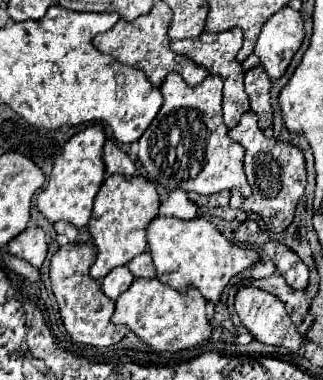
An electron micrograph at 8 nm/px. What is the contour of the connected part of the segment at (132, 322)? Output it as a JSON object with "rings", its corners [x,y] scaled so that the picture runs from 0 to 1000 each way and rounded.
{"rings":[[[418,732],[362,784],[344,842],[350,853],[387,853],[486,926],[554,926],[647,889],[653,858],[635,826],[635,795],[641,789],[610,768],[610,758],[573,758],[554,768],[492,732]]]}

